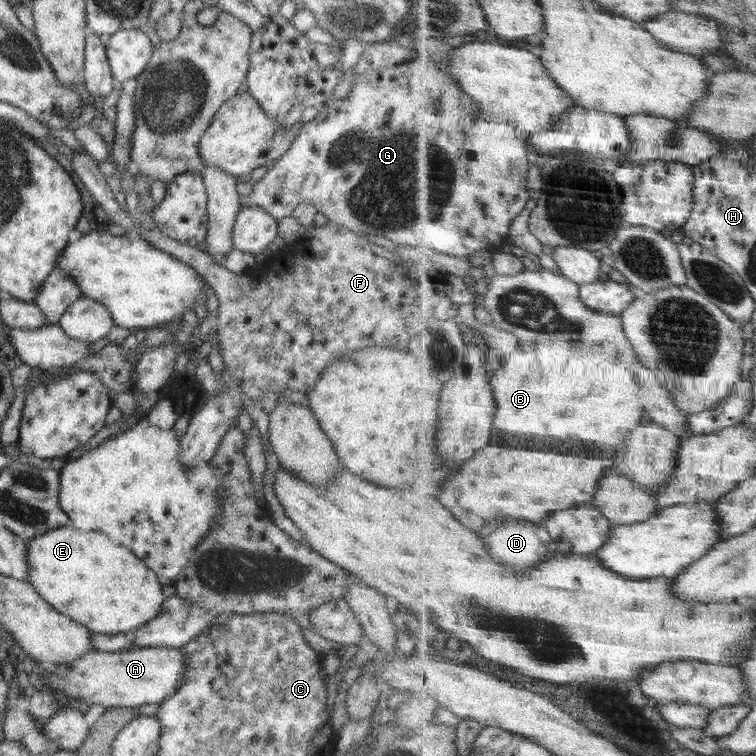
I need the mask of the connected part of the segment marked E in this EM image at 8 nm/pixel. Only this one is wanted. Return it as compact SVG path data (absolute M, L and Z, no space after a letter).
M73 525L43 532L26 541L27 561L30 565L27 581L54 610L74 622L102 634L130 633L159 615L164 602L162 584L157 575L129 548L116 545L102 532L84 532Z

